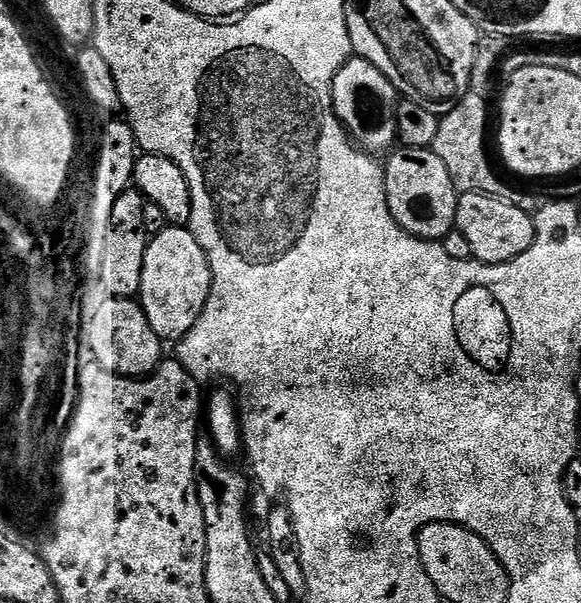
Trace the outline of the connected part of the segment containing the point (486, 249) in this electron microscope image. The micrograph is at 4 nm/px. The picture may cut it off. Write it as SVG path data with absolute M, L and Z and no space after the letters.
M465 191L460 194L455 226L458 231L465 233L465 238L469 240L472 256L480 263L488 265L508 263L521 257L521 253L525 253L529 245L533 245L537 230L532 212L521 209L518 202L498 199L486 195L484 191Z

